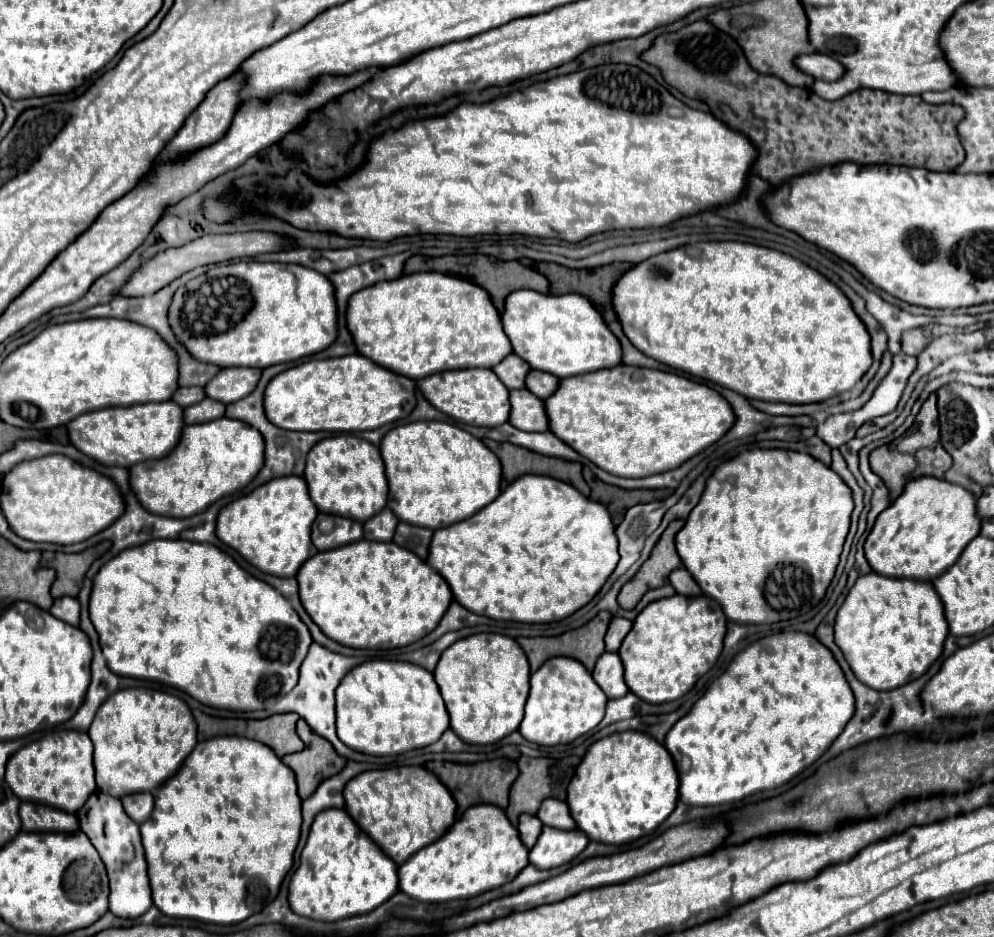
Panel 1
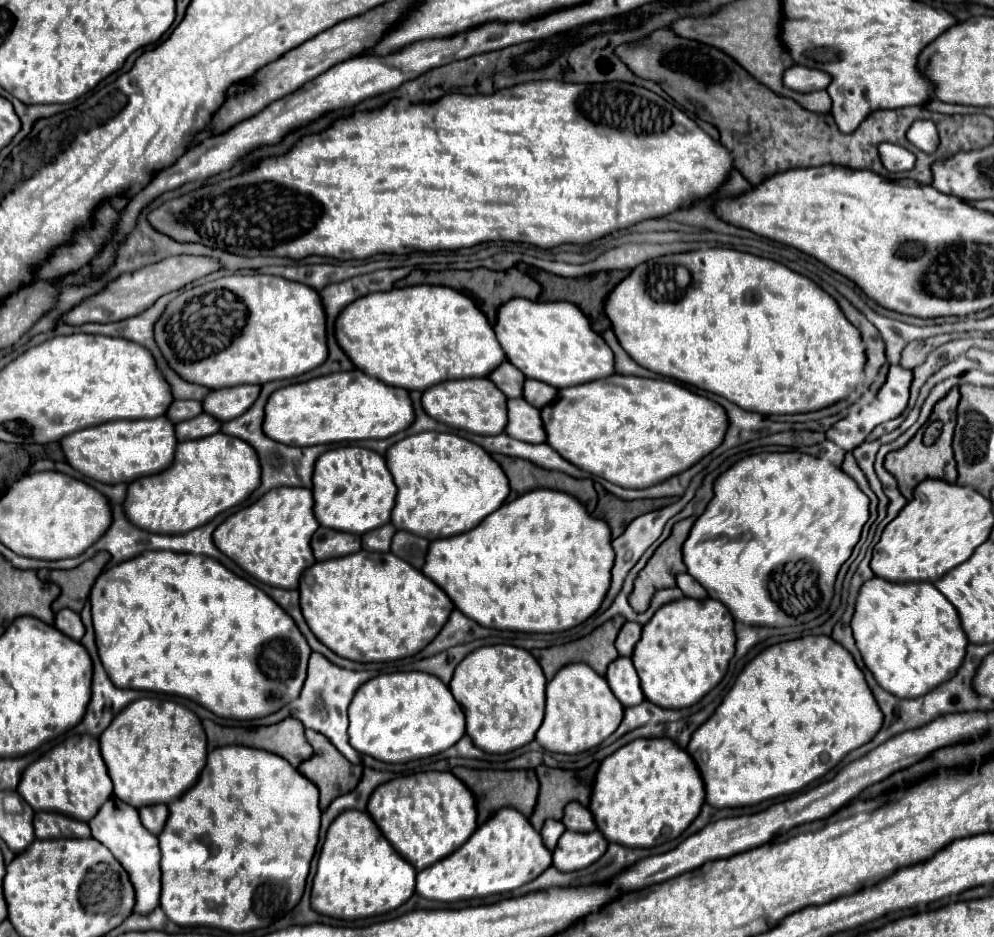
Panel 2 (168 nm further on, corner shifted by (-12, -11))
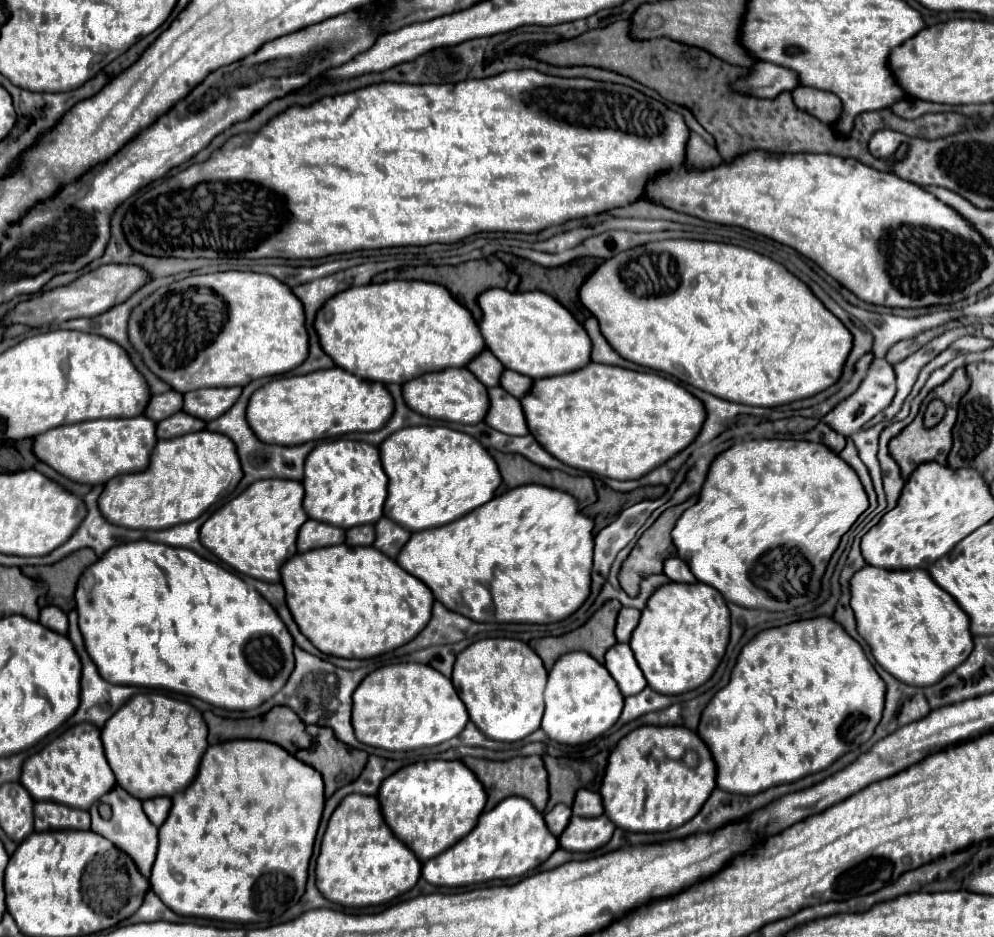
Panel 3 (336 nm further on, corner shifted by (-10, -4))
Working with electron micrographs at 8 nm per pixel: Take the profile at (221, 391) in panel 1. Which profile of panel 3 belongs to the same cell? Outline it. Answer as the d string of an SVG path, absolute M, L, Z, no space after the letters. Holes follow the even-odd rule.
M241 387L197 389L183 395L183 411L201 421L213 421L237 401L239 393L241 393Z

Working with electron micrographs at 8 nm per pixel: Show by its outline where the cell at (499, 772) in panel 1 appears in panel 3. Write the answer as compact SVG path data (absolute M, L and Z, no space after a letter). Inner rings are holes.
M531 755L531 757L513 757L509 761L489 761L489 759L475 759L475 757L465 757L463 763L477 775L477 779L483 783L489 801L485 811L491 811L497 803L511 795L519 795L529 799L535 809L545 811L547 801L549 801L549 783L547 783L547 769L541 759L541 755Z

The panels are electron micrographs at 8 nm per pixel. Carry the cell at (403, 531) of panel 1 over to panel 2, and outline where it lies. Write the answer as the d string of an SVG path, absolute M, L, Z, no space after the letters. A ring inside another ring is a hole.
M399 530L393 536L391 552L395 556L399 556L401 560L407 560L415 568L423 568L427 550L429 550L429 540L423 536L417 536L417 534L411 534L405 530Z

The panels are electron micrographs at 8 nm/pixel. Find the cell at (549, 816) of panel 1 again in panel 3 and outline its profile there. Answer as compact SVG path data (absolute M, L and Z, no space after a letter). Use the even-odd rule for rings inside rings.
M579 789L575 803L573 803L573 815L577 815L577 817L599 817L599 815L603 815L601 793L591 791L591 789Z

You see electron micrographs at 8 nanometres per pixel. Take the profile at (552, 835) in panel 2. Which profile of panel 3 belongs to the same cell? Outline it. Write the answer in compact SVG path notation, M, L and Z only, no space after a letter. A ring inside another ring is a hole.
M555 805L547 815L545 815L545 821L547 821L547 827L551 829L551 833L555 833L557 837L563 833L563 829L567 827L571 819L571 807L567 805Z

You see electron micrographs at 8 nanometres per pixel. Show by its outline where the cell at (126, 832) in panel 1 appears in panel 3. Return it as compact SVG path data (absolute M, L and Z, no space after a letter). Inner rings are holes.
M117 785L115 789L111 789L111 793L105 793L95 805L91 805L89 813L91 813L91 831L107 837L113 845L119 845L119 849L123 849L127 855L135 857L135 863L139 865L139 869L143 869L143 873L147 873L147 877L149 877L149 871L151 871L151 865L153 865L155 853L157 853L157 827L151 825L147 815L143 813L141 801ZM101 803L107 803L111 807L111 819L103 819L99 815Z

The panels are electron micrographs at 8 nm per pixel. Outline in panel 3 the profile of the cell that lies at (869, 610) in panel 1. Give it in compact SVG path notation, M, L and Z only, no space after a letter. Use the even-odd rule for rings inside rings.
M865 565L851 577L851 609L855 611L857 631L869 643L877 663L893 677L907 685L933 685L959 667L973 649L973 635L969 631L969 615L961 605L935 581L925 569L889 571Z

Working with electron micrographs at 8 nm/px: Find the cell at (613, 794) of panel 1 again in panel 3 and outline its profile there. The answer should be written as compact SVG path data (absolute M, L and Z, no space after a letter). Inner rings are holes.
M641 725L629 731L609 755L601 783L605 815L625 831L671 831L703 807L715 783L715 761L707 745L681 725Z

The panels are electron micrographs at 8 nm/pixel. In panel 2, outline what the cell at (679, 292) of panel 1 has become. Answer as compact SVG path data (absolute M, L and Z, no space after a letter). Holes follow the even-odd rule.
M709 248L709 250L695 250L695 252L683 252L683 254L669 254L661 256L649 262L639 264L625 280L621 280L615 290L609 294L605 302L605 312L613 324L613 330L621 342L621 346L627 350L627 354L641 364L643 368L649 368L653 372L663 374L665 378L673 379L679 383L697 386L701 390L725 396L729 402L735 402L737 406L759 412L759 414L799 414L799 412L815 412L821 408L827 408L839 400L845 400L865 378L865 364L867 364L867 352L865 344L861 340L859 330L845 318L843 310L835 302L833 296L829 296L821 286L817 286L811 278L797 274L789 270L787 266L759 258L753 254L745 254L733 248ZM677 270L687 270L689 282L683 282L677 278Z

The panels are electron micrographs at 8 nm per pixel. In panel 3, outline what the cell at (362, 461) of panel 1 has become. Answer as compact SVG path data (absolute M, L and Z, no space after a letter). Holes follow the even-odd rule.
M349 439L327 441L317 445L305 459L303 509L311 519L341 529L375 523L383 517L387 481L389 479L381 467L379 451L375 445Z

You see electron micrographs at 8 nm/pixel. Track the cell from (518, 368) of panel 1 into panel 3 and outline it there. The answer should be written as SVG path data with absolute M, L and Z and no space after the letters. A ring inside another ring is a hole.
M483 349L477 357L473 357L473 359L467 363L467 369L469 369L485 387L491 387L491 385L499 385L499 373L503 371L503 365L499 365L499 359L493 357L491 351Z

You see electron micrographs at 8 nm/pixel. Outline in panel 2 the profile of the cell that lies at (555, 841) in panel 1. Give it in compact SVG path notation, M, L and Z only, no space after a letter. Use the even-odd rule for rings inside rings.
M599 830L589 834L577 834L577 832L563 832L557 848L553 850L553 866L561 872L575 872L591 866L597 862L605 850L607 840Z

